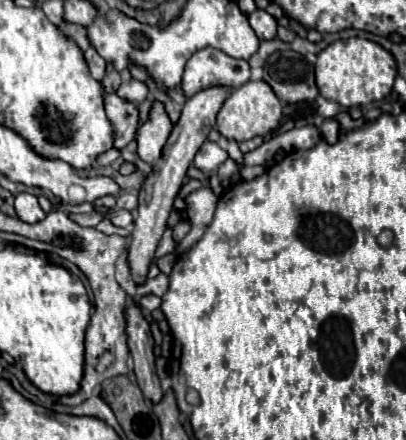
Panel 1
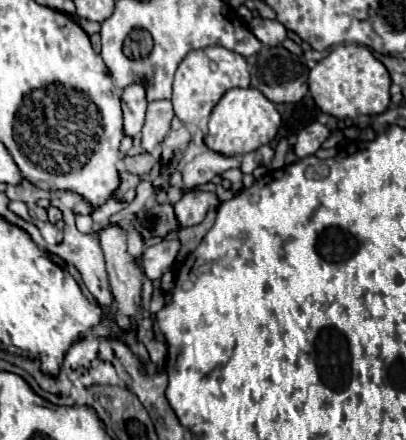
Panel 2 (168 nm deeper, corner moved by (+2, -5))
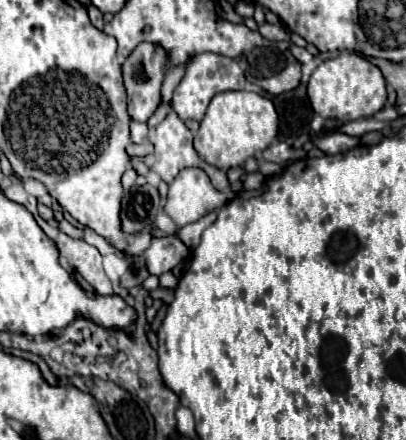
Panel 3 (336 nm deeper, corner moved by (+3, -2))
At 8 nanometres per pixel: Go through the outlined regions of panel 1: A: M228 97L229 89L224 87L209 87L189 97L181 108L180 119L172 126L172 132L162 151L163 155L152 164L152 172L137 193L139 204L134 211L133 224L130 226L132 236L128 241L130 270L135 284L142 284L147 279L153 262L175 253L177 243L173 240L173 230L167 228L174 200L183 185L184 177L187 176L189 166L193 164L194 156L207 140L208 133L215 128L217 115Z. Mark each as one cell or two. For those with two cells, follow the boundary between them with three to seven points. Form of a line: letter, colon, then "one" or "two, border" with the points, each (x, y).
A: two, border (167, 228), (163, 231), (157, 243), (153, 257), (154, 261)

